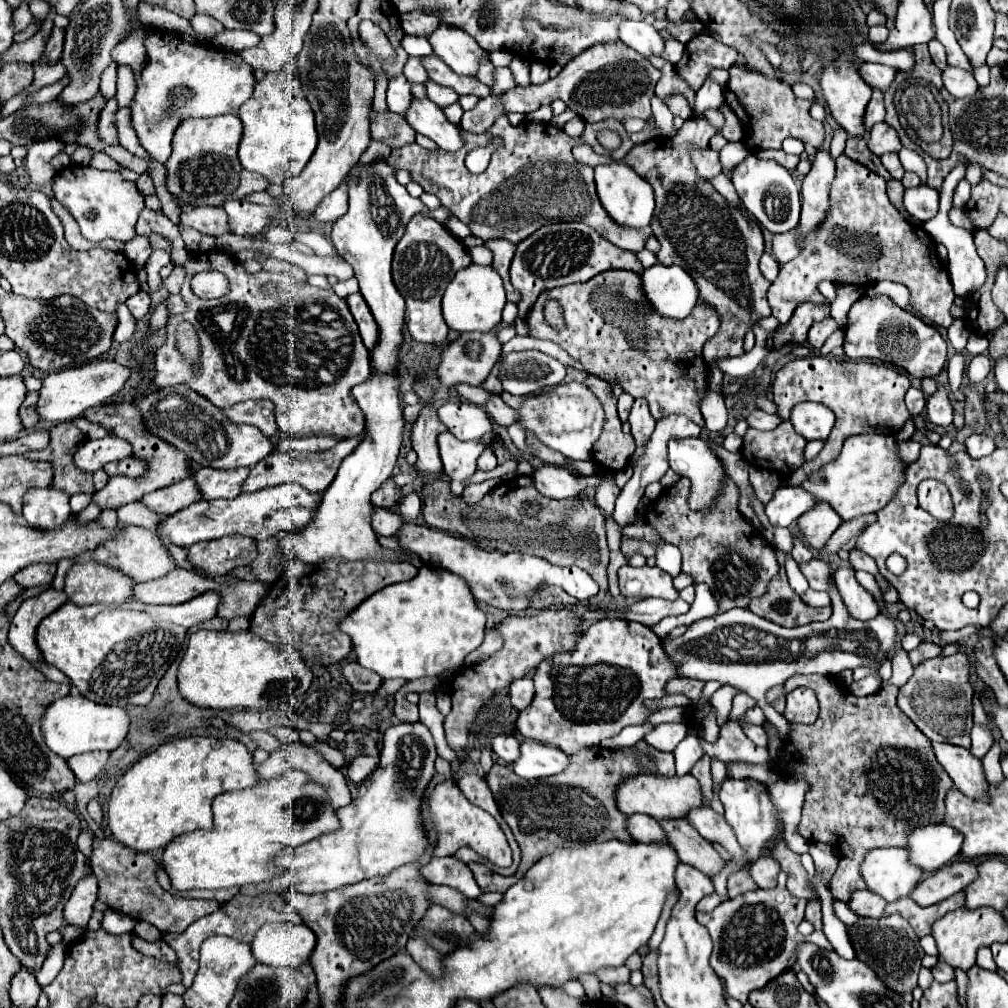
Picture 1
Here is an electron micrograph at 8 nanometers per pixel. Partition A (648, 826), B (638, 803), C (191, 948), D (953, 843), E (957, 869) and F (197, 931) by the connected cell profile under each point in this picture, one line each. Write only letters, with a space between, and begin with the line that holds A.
A
B
C F
D
E

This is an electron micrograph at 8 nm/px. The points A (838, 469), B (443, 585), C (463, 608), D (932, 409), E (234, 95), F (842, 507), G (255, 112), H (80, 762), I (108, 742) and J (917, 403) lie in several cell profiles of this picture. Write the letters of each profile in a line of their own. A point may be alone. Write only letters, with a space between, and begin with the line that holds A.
A F
B C
D
E
G
H
I
J

